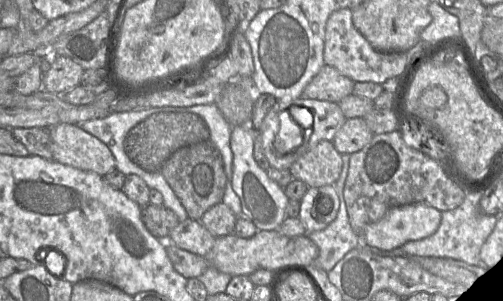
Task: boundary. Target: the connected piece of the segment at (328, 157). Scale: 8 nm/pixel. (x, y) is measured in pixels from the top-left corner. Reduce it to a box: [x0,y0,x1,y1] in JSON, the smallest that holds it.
[289,140,343,187]

